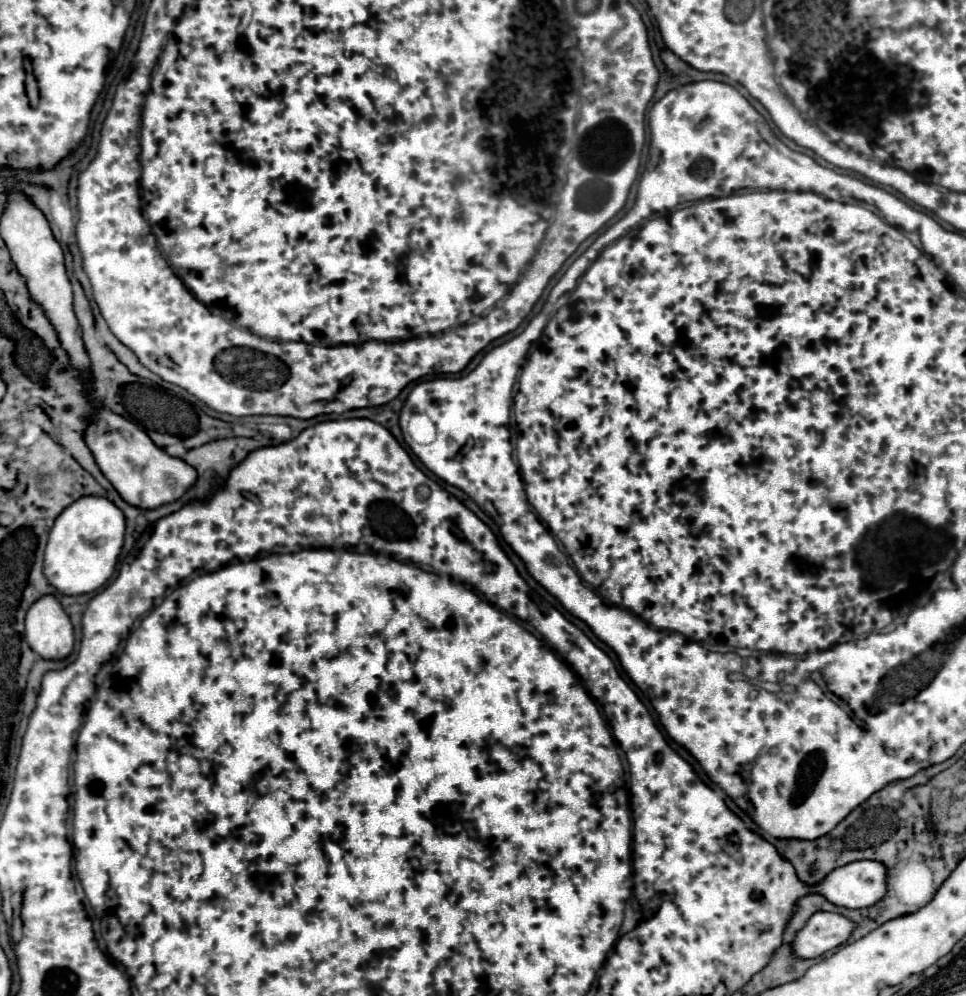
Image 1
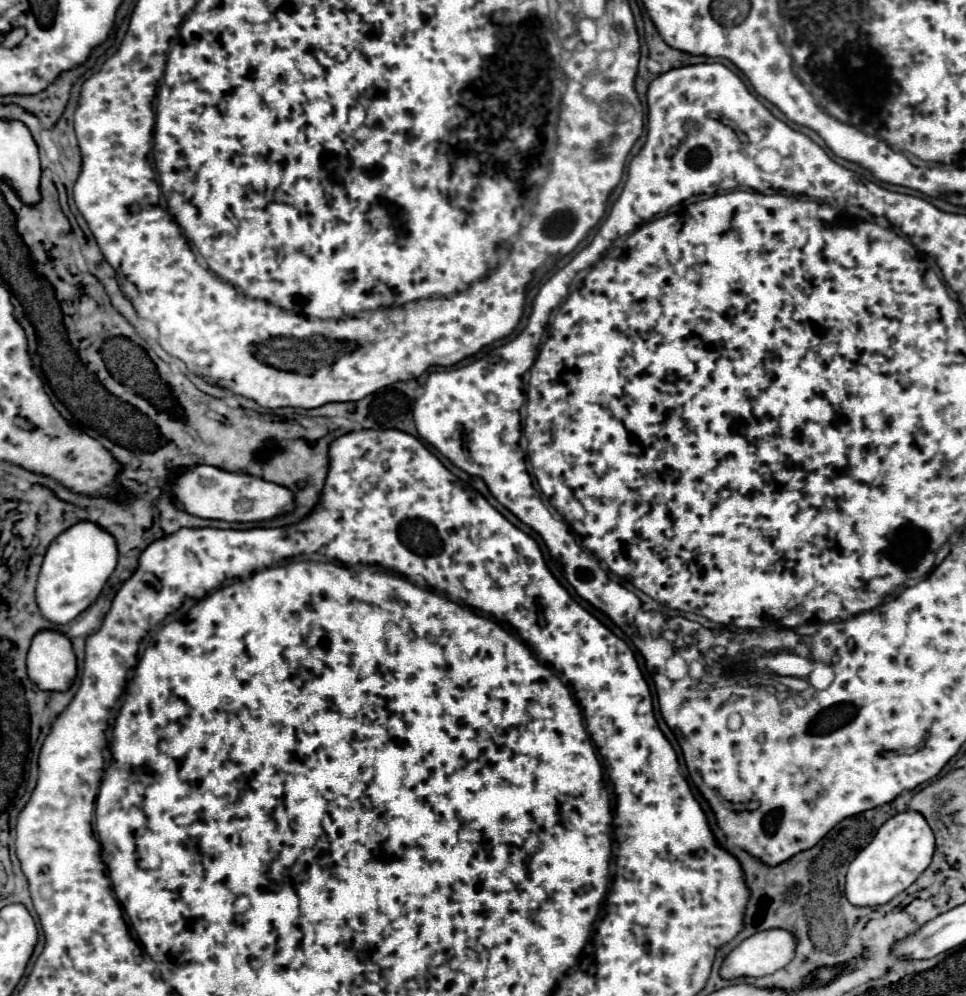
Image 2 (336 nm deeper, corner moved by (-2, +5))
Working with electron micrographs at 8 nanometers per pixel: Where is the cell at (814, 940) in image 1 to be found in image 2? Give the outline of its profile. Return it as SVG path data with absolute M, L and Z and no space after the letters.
M767 929L761 931L749 939L745 939L739 947L735 947L727 961L721 967L721 977L725 979L735 979L735 977L763 977L763 975L771 975L777 969L789 965L795 957L795 949L797 949L797 935L785 929Z

